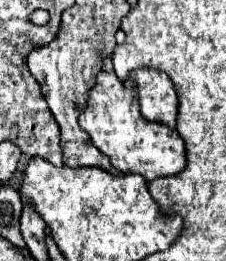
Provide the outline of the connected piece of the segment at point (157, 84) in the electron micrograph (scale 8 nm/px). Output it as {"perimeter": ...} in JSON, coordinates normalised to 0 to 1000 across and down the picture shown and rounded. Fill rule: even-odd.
{"perimeter":[[[615,261],[553,322],[615,360],[624,437],[650,460],[774,490],[783,460],[783,352],[757,299],[686,261]]]}

